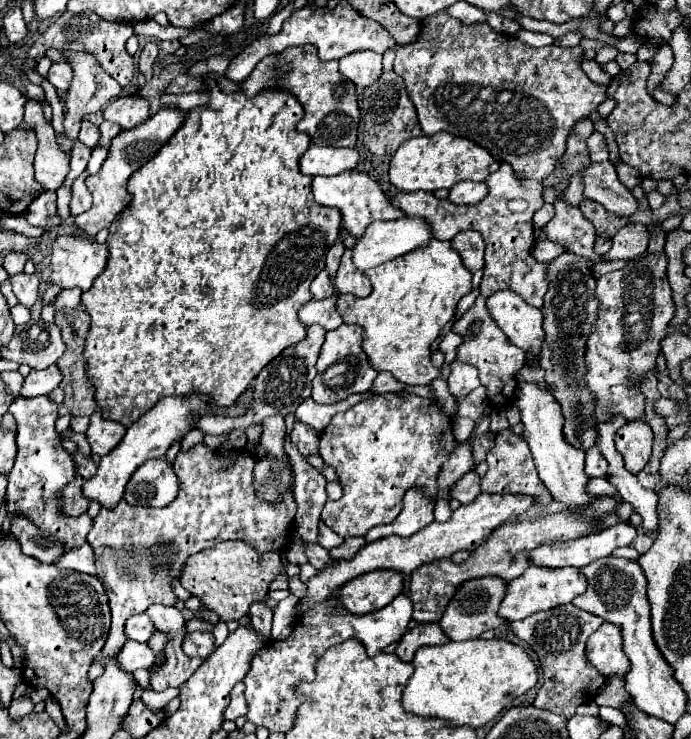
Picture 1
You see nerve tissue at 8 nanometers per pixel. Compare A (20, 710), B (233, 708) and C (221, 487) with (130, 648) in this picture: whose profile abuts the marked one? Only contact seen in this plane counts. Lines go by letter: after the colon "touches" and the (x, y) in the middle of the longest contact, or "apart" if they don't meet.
A: apart
B: apart
C: touches (117, 650)

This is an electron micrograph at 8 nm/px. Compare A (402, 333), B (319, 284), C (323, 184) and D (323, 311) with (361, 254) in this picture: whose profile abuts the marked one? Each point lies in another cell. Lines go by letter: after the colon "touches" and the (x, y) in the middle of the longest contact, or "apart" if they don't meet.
A: touches (399, 255)
B: apart
C: touches (379, 220)
D: apart

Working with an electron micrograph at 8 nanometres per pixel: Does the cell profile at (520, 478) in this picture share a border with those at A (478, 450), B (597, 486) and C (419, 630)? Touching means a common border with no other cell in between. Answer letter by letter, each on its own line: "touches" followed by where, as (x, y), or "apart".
A: touches (490, 449)
B: apart
C: apart

